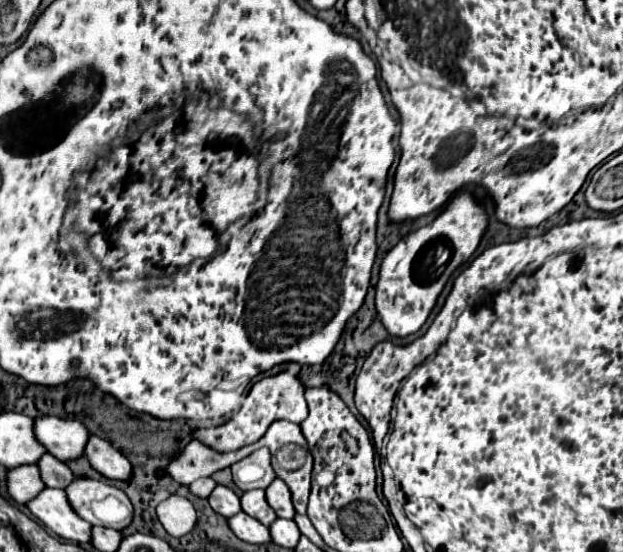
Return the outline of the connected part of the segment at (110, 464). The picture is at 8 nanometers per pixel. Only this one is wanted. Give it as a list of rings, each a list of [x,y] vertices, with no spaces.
[[[90,435],[84,455],[88,457],[90,465],[108,479],[124,481],[130,477],[130,469],[132,469],[130,461],[118,449],[114,449],[108,441],[104,441],[96,435]]]

